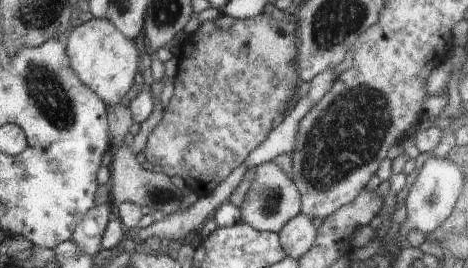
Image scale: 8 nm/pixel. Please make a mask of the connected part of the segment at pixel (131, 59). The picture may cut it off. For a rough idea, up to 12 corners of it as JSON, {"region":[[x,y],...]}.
{"region":[[105,17],[64,40],[73,70],[106,105],[128,93],[142,55]]}

